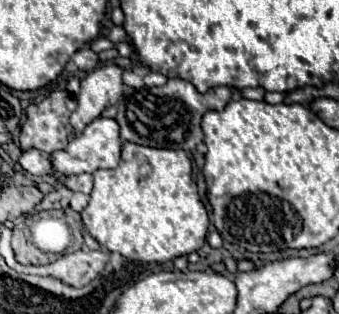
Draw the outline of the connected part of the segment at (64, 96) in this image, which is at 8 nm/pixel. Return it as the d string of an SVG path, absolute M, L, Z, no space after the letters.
M54 89L44 101L28 105L26 121L20 127L20 147L36 147L46 153L66 147L72 137L68 117L72 115L74 107L76 97L62 89Z

